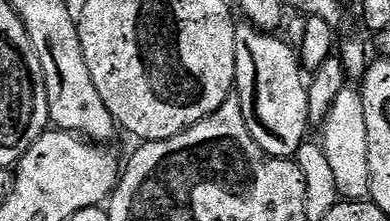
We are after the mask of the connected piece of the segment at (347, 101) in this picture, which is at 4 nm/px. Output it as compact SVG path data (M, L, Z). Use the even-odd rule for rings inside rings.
M348 86L337 94L333 106L321 125L323 156L331 171L331 180L343 200L367 200L371 195L369 178L369 134L365 126L363 94L358 87Z

